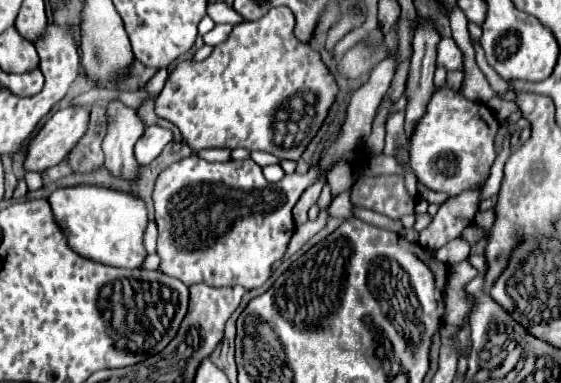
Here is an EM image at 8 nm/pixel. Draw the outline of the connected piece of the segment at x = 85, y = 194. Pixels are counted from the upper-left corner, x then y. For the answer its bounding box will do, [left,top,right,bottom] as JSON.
[48,186,148,268]

